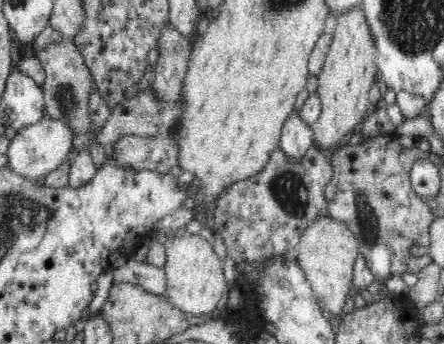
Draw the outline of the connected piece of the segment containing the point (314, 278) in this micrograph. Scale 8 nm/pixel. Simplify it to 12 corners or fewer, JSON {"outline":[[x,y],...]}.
{"outline":[[316,216],[294,254],[317,300],[340,318],[359,241]]}

